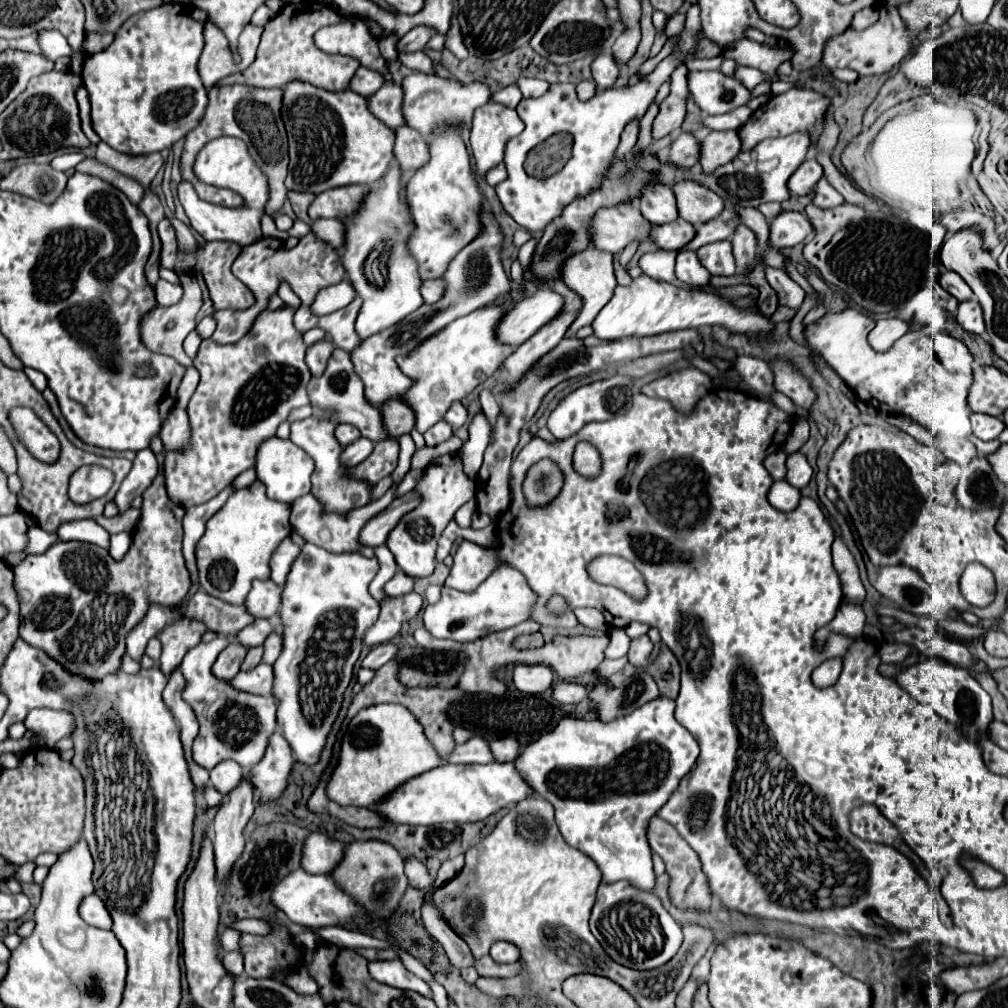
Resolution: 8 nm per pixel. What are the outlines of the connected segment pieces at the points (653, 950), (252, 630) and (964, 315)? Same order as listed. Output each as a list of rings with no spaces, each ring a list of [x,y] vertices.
[[[628,881],[600,883],[590,915],[590,931],[616,963],[630,969],[656,969],[668,963],[682,945],[682,927],[662,907],[660,899],[652,891],[632,887]]]
[[[256,619],[248,627],[244,627],[240,633],[236,633],[234,641],[246,649],[258,647],[260,641],[264,641],[264,637],[268,637],[268,633],[272,633],[272,629],[274,629],[274,625],[268,619]]]
[[[968,299],[968,301],[962,301],[958,305],[958,311],[956,311],[956,321],[970,333],[976,333],[976,335],[984,335],[984,319],[982,319],[982,307],[978,303],[978,299]]]

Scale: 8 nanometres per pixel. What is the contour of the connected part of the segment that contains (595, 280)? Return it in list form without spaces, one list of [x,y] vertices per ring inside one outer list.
[[[586,247],[584,251],[570,255],[570,257],[560,265],[560,277],[564,279],[564,283],[566,283],[572,291],[580,293],[582,301],[586,303],[584,309],[580,311],[580,317],[576,319],[576,325],[572,325],[572,329],[566,333],[566,335],[572,335],[572,333],[578,331],[580,327],[590,325],[590,323],[594,321],[594,317],[598,315],[598,311],[610,301],[612,291],[614,291],[614,287],[616,287],[612,255],[610,255],[610,253],[604,253],[604,251],[596,249],[596,247]]]

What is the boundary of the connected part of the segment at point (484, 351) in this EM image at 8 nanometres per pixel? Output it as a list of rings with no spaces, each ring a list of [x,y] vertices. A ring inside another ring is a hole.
[[[508,305],[478,309],[466,317],[448,323],[444,329],[422,341],[412,353],[396,357],[400,371],[414,381],[400,399],[412,407],[416,417],[416,429],[420,433],[440,421],[452,401],[464,399],[470,391],[474,391],[476,385],[484,383],[512,353],[510,345],[500,345],[494,337],[496,321],[500,319],[500,313],[504,313],[504,309],[508,309]],[[478,373],[484,373],[486,377],[476,377]]]

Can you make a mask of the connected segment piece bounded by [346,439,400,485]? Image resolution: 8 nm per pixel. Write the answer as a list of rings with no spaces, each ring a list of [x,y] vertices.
[[[398,439],[378,441],[374,445],[372,455],[368,455],[368,459],[364,459],[360,465],[350,469],[350,473],[346,473],[346,475],[354,477],[358,481],[366,481],[370,485],[376,485],[380,479],[388,477],[396,469],[398,451],[400,451]]]

